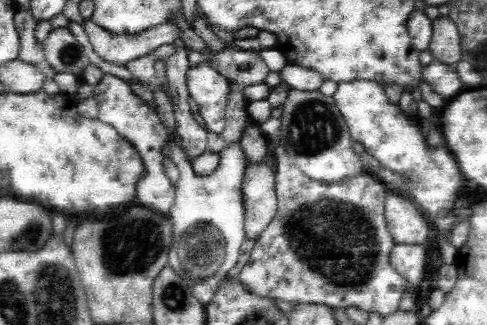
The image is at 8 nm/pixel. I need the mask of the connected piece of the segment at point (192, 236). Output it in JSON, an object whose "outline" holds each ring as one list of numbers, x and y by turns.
{"outline":[[172,139,166,141,166,153,179,170,179,181,175,188,175,201,170,208,169,219,173,226,172,247,168,255,168,264,190,287,193,295,200,304,210,304,216,295,221,279,232,269,238,261,238,251,246,239,244,228,245,206,243,205,242,185,247,167,246,155,238,141,225,143,225,149,219,154,218,168,208,176,193,176,192,168,186,154]]}

